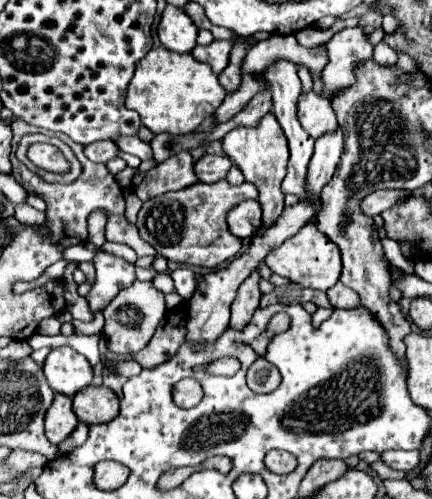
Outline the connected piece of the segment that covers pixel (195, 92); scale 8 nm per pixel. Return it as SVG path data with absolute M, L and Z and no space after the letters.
M161 46L149 50L147 56L135 66L135 76L129 82L125 106L139 112L143 126L155 134L187 134L193 132L205 118L215 114L225 96L225 88L207 64L197 62L191 54L171 52Z

